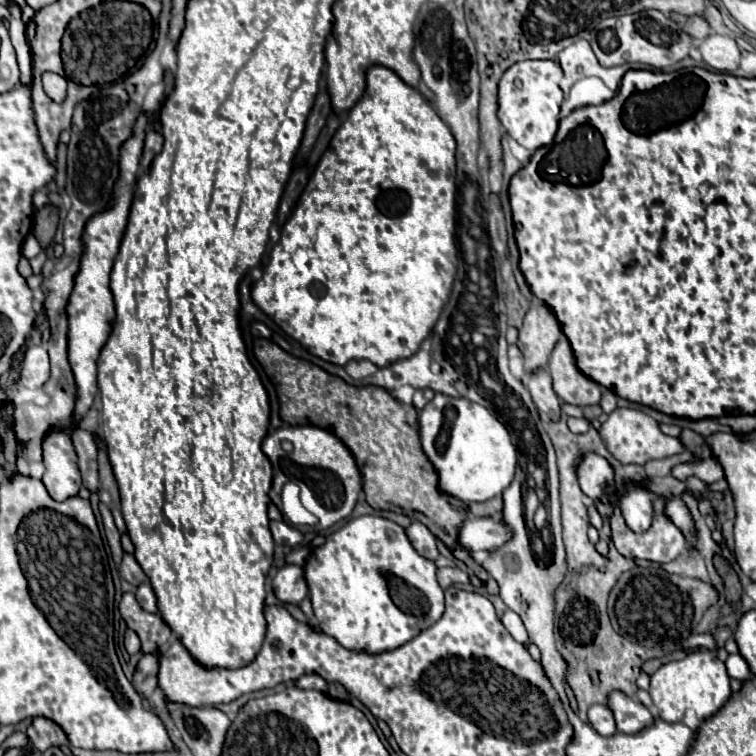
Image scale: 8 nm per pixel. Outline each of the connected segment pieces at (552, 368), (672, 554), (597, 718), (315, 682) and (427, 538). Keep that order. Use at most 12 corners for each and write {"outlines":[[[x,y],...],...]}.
{"outlines":[[[561,337],[549,359],[557,397],[569,405],[597,405],[601,387],[575,365]],[[663,501],[645,533],[613,533],[627,559],[673,561],[685,551]],[[593,705],[589,721],[601,735],[615,735],[615,717],[607,705]],[[302,675],[299,689],[327,691],[327,681],[319,675]],[[411,523],[407,535],[427,559],[439,557],[435,537],[423,523]]]}

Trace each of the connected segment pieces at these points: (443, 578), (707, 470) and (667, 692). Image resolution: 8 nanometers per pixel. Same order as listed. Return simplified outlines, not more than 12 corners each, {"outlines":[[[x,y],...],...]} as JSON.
{"outlines":[[[445,567],[437,571],[443,589],[453,583],[469,583],[469,575],[459,567]],[[711,457],[673,469],[675,477],[699,477],[705,483],[723,479],[721,463]],[[695,651],[661,665],[649,695],[667,723],[707,719],[731,695],[725,663]]]}

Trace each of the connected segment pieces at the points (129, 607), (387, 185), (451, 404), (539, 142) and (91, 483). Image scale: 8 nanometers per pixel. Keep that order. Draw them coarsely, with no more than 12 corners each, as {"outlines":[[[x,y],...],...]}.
{"outlines":[[[123,593],[119,613],[139,635],[143,653],[169,643],[171,629],[159,613],[141,609]],[[383,65],[251,291],[311,355],[415,355],[456,141]],[[435,393],[419,413],[439,489],[501,495],[517,447],[479,403]],[[553,59],[511,65],[497,117],[529,151],[559,129],[563,71]],[[71,431],[83,485],[99,489],[97,445],[89,431]]]}

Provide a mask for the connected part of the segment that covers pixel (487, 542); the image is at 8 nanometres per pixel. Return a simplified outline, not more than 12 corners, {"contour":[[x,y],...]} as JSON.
{"contour":[[467,517],[459,543],[469,551],[493,551],[511,539],[507,523]]}

